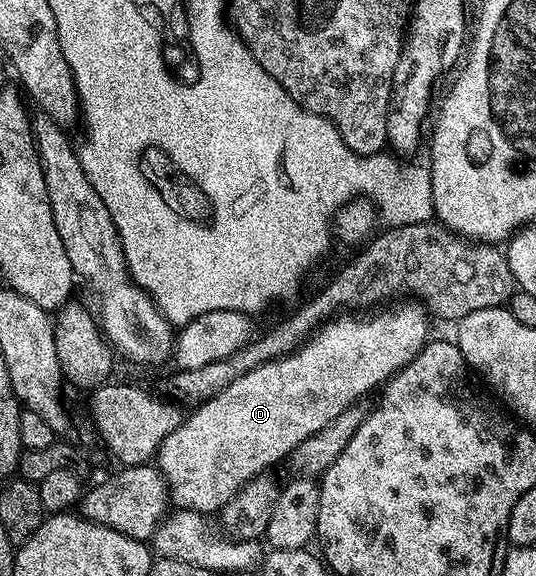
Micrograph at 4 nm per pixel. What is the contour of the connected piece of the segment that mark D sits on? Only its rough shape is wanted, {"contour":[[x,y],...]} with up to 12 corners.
{"contour":[[421,302],[339,314],[164,437],[175,508],[222,507],[428,342]]}

